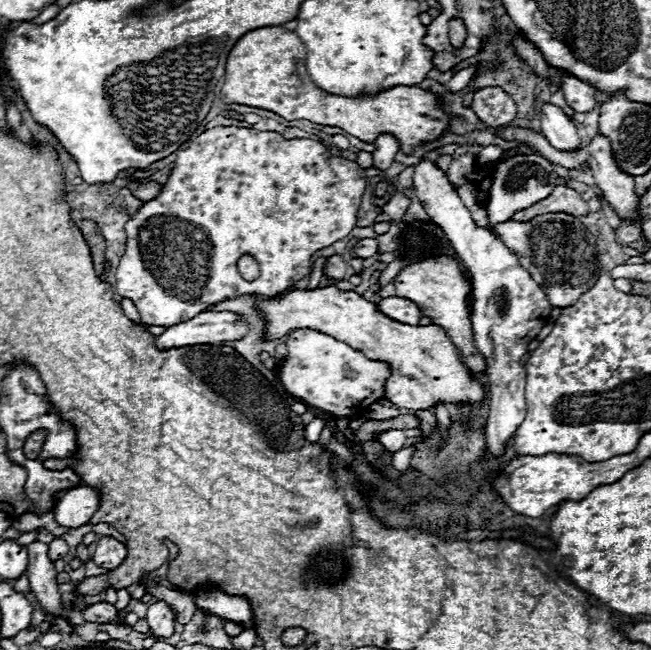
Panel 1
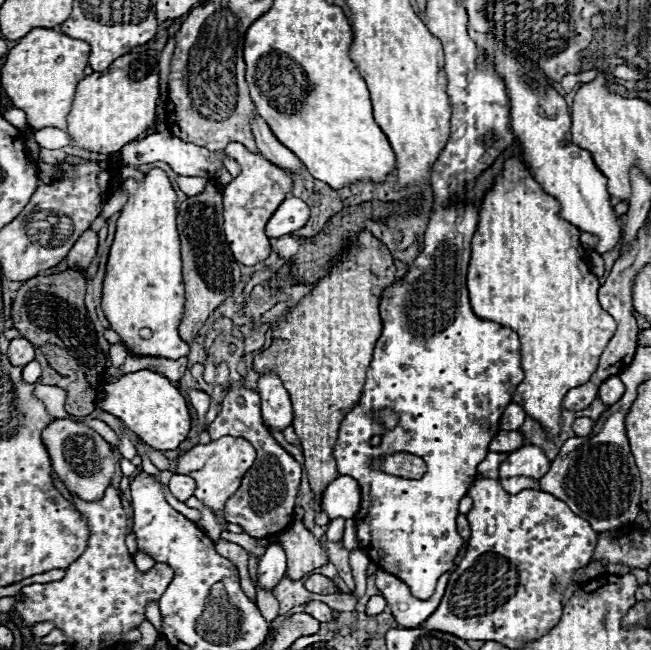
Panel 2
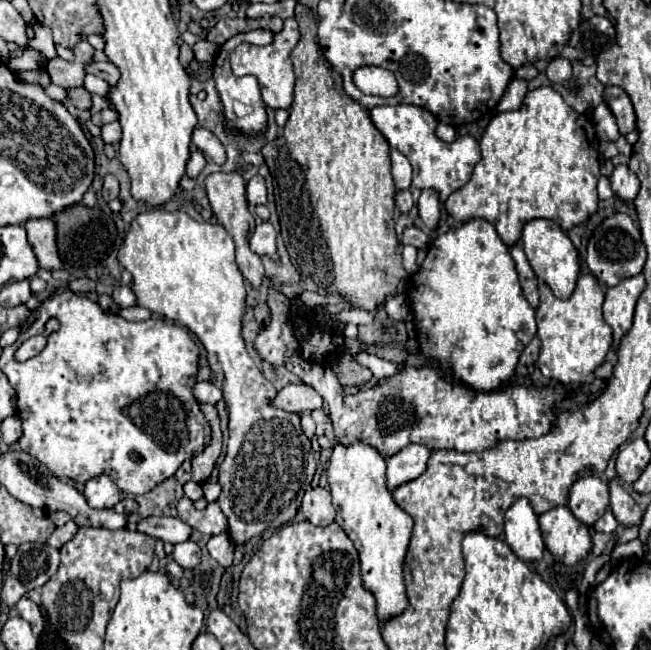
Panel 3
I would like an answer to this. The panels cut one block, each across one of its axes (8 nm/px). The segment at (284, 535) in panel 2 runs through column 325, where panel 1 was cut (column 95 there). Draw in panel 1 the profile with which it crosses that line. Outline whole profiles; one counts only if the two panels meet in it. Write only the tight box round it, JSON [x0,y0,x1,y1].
[92,536,126,570]

